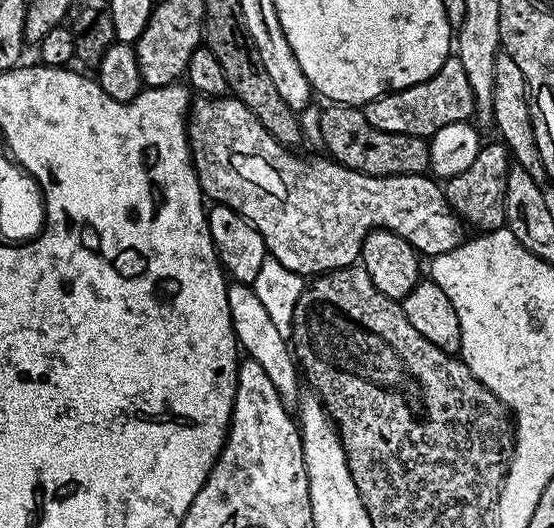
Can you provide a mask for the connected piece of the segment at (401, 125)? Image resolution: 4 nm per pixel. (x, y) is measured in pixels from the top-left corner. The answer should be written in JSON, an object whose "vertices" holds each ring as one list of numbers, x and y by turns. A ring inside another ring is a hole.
{"vertices":[[450,55,431,79,406,89,383,93,368,101,363,112,367,123,371,123,371,127,379,127,379,131,428,139,435,135,435,131,439,131,439,127,447,127,447,123,469,121,474,116,471,83,467,83,467,71,463,71,463,63,459,63,457,56]]}

